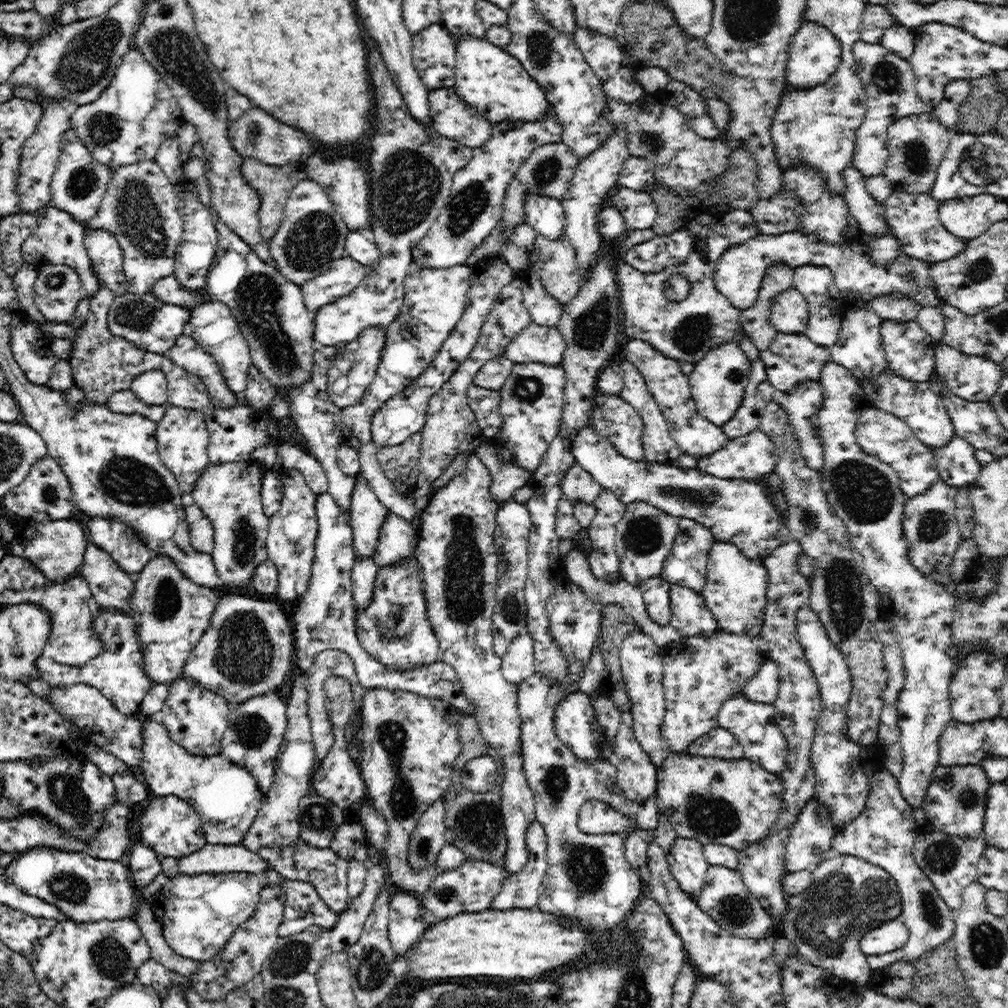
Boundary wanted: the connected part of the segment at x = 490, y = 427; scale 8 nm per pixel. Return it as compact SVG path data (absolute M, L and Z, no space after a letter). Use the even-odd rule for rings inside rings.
M472 385L467 390L468 403L475 413L477 424L487 442L494 439L502 425L500 411L500 391Z

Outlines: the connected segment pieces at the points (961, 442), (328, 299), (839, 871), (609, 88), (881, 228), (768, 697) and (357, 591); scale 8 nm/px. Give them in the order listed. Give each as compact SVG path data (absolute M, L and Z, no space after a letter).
M952 436L952 440L944 448L931 448L938 466L939 480L950 486L970 486L982 472L982 465L976 460L976 449L960 436Z
M339 258L329 265L326 272L300 285L303 301L308 309L316 312L321 306L347 297L370 272L370 266L364 266L353 258Z
M833 853L822 860L820 864L811 869L812 883L805 888L804 894L792 898L792 908L788 908L785 918L781 922L780 935L789 938L798 953L809 964L832 971L835 977L845 979L864 987L868 977L872 976L872 968L866 959L866 955L860 949L860 940L870 930L900 918L902 914L902 897L898 891L898 885L886 870L879 866L866 862L863 858L852 855Z
M623 67L602 85L607 100L637 102L644 94L643 85L637 80L639 68Z
M851 165L844 170L843 177L846 185L843 197L862 232L873 236L891 232L883 204L878 204L865 187L866 176Z
M768 660L743 687L744 695L750 702L773 704L779 692L779 682L778 666Z
M355 558L351 572L355 611L363 609L371 600L378 566L373 558Z

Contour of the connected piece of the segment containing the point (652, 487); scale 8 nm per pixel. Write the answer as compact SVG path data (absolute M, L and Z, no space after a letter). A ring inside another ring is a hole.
M592 424L582 428L580 434L572 438L570 449L576 463L592 475L602 489L613 492L625 505L644 501L672 516L700 522L711 529L716 542L731 543L747 558L763 560L772 554L772 550L792 540L786 518L781 518L781 512L769 498L770 489L764 483L716 478L696 468L682 470L626 458Z

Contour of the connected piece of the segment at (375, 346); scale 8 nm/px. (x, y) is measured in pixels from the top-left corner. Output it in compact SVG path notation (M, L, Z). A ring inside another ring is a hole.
M371 326L363 330L358 338L348 342L344 345L338 344L335 347L335 352L330 359L330 368L328 368L328 394L331 402L338 408L345 409L348 406L354 406L360 401L362 395L366 392L368 386L374 380L380 359L381 352L386 342L386 335L382 333L379 326ZM346 376L348 378L348 387L341 394L336 394L332 391L332 386L336 382L336 378Z

